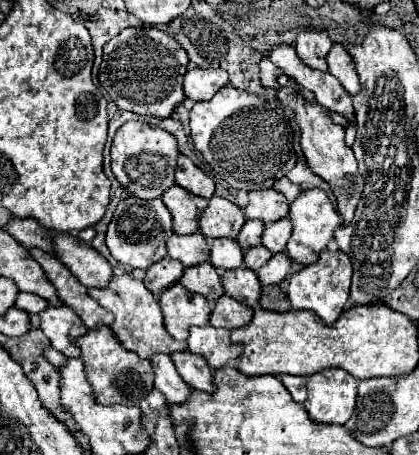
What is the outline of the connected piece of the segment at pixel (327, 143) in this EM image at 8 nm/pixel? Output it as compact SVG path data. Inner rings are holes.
M262 58L260 62L260 82L262 86L270 86L270 88L278 88L278 100L286 106L292 106L292 110L296 112L296 122L300 126L300 146L302 146L302 152L304 152L304 158L306 158L306 164L308 168L320 176L322 180L326 180L336 196L336 208L340 212L340 216L344 218L344 224L348 224L354 216L354 210L356 210L356 204L362 196L362 180L360 180L360 172L358 172L358 164L356 164L356 158L352 154L352 150L344 144L344 128L334 124L328 116L326 116L326 110L318 104L310 104L304 100L304 96L292 88L280 88L276 84L276 78L284 74L278 66L274 66L270 60Z

